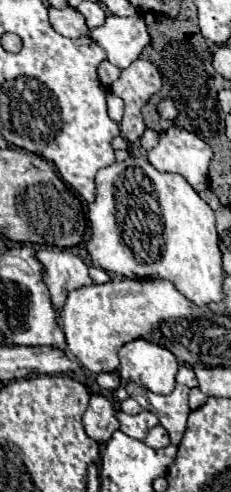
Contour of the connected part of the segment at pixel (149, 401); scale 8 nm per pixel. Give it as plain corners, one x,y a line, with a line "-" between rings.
135,382
127,384
127,392
133,400
137,400
145,410
153,412
161,426
167,430
171,444
179,444
179,440
183,438
183,432
187,430
187,416
189,416
189,404
187,404
187,392
189,388
183,388
181,384
177,384
177,388
163,396
163,394
155,394

